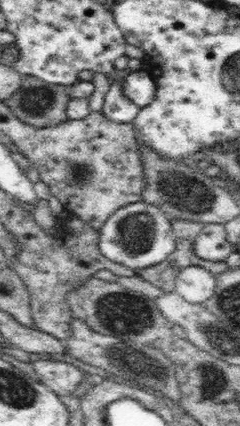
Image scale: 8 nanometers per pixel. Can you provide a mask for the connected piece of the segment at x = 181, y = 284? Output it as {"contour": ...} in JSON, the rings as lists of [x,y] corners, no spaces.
{"contour":[[[191,265],[177,270],[176,291],[189,303],[203,304],[214,294],[216,277],[204,267]]]}

